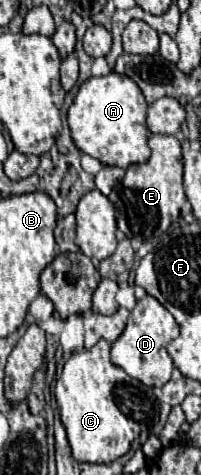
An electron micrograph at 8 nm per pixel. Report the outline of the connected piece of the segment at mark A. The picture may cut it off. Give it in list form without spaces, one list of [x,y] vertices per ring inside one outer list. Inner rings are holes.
[[[110,72],[106,76],[90,76],[86,82],[80,84],[72,106],[68,108],[68,126],[72,132],[72,140],[84,154],[100,160],[106,166],[128,168],[130,164],[144,162],[150,156],[150,148],[148,148],[150,132],[146,126],[146,110],[148,110],[148,104],[132,78],[122,76],[118,72]]]

